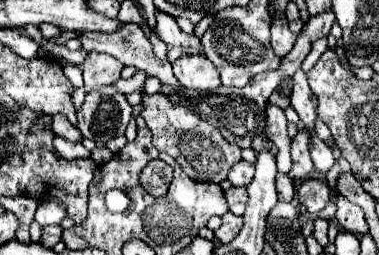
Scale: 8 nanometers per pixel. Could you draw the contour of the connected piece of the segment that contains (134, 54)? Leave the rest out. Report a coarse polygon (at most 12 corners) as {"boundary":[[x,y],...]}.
{"boundary":[[134,23],[116,33],[80,31],[86,51],[100,51],[178,91],[172,65],[160,61]]}

